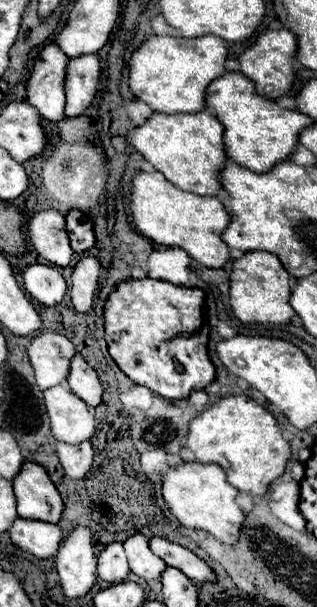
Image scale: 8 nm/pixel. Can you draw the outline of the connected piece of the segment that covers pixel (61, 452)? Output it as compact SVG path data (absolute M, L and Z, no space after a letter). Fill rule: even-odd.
M88 441L78 443L78 445L58 443L58 457L64 467L64 473L70 479L82 479L92 467L94 449L92 449L92 443L88 443Z

